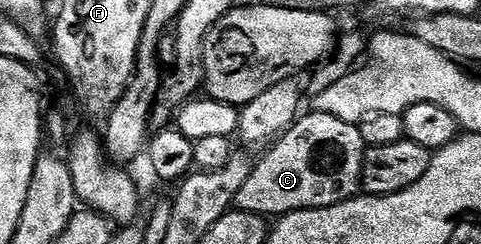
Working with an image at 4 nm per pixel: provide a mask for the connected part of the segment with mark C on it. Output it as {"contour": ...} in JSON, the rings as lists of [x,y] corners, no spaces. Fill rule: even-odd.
{"contour":[[[311,110],[311,115],[303,114],[285,132],[278,136],[269,148],[270,152],[259,163],[253,164],[250,176],[236,200],[237,210],[247,211],[263,217],[281,217],[294,211],[315,211],[321,207],[331,207],[355,198],[362,187],[362,162],[366,156],[366,144],[362,139],[362,128],[359,124],[349,124],[340,117],[328,112]]]}

